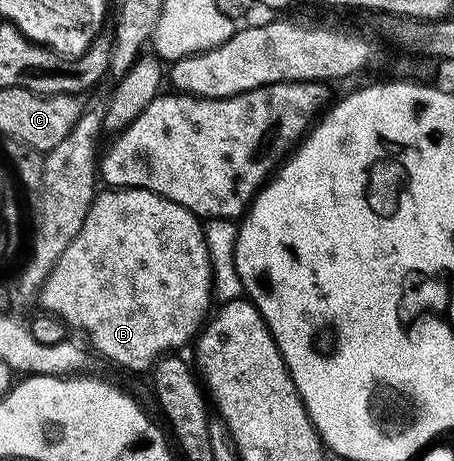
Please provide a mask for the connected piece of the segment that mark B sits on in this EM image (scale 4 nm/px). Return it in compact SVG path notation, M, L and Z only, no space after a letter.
M108 188L101 191L95 197L86 214L85 224L82 230L62 250L58 262L50 270L50 274L44 282L43 288L38 293L38 301L45 313L55 316L57 320L63 322L69 329L77 328L84 332L84 336L105 356L108 360L113 360L120 368L125 368L128 372L147 373L162 356L175 353L180 350L183 344L191 345L197 334L203 329L210 316L210 309L214 304L214 293L212 290L212 263L210 262L210 250L206 250L206 238L204 237L204 224L201 217L195 216L186 206L178 206L178 202L170 202L170 198L162 198L150 190L141 188Z

